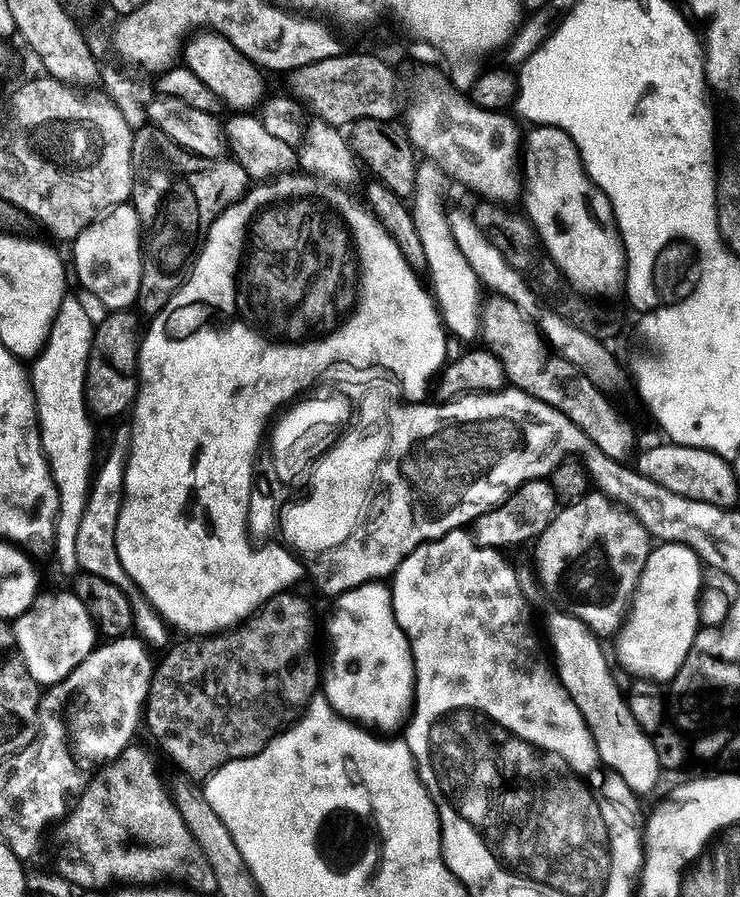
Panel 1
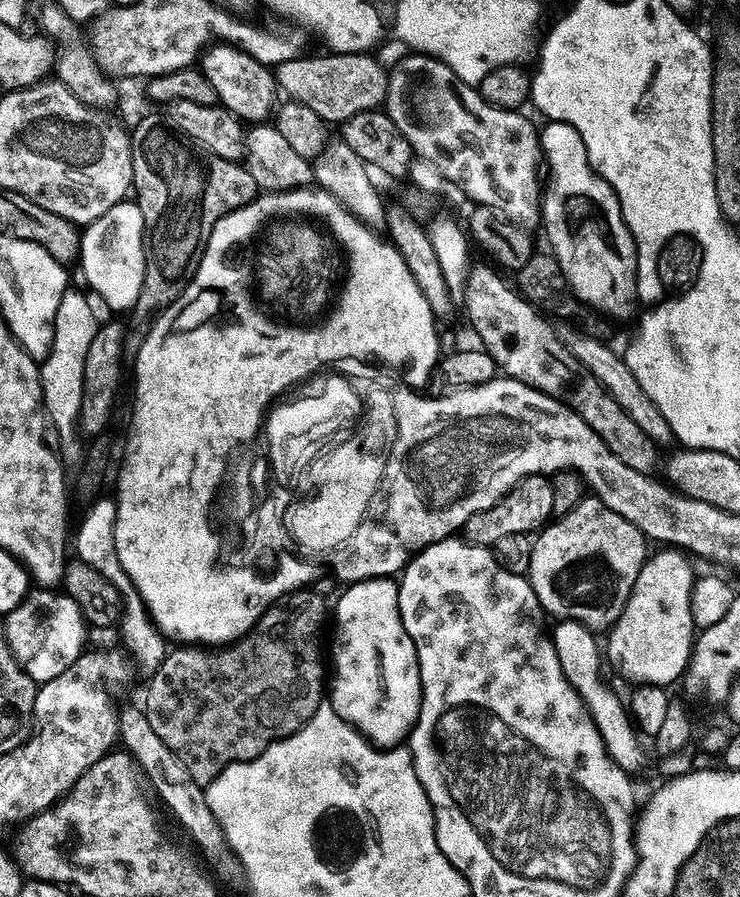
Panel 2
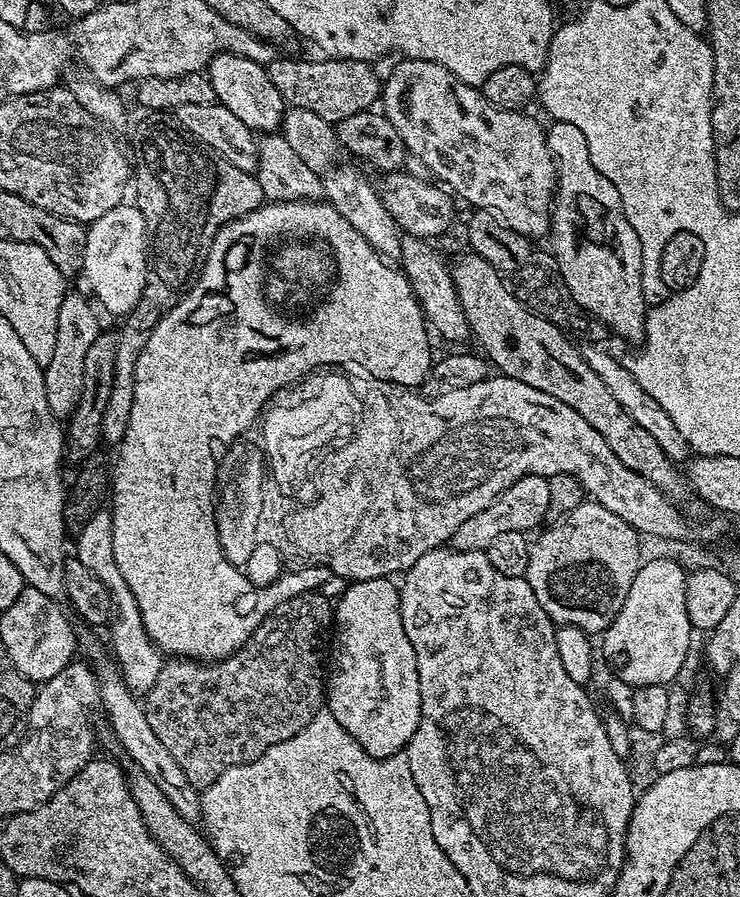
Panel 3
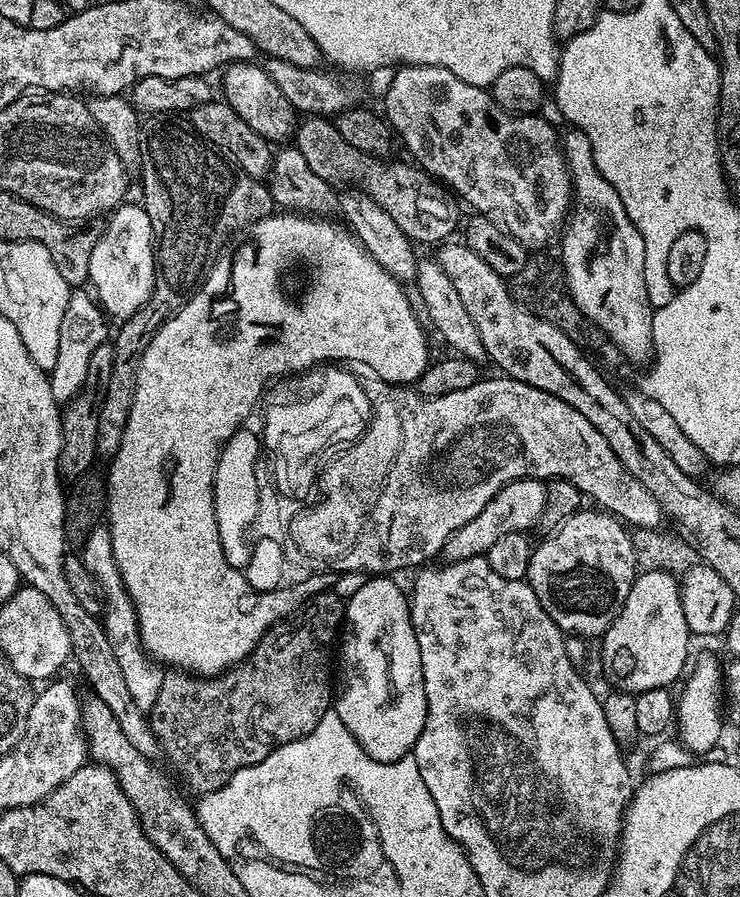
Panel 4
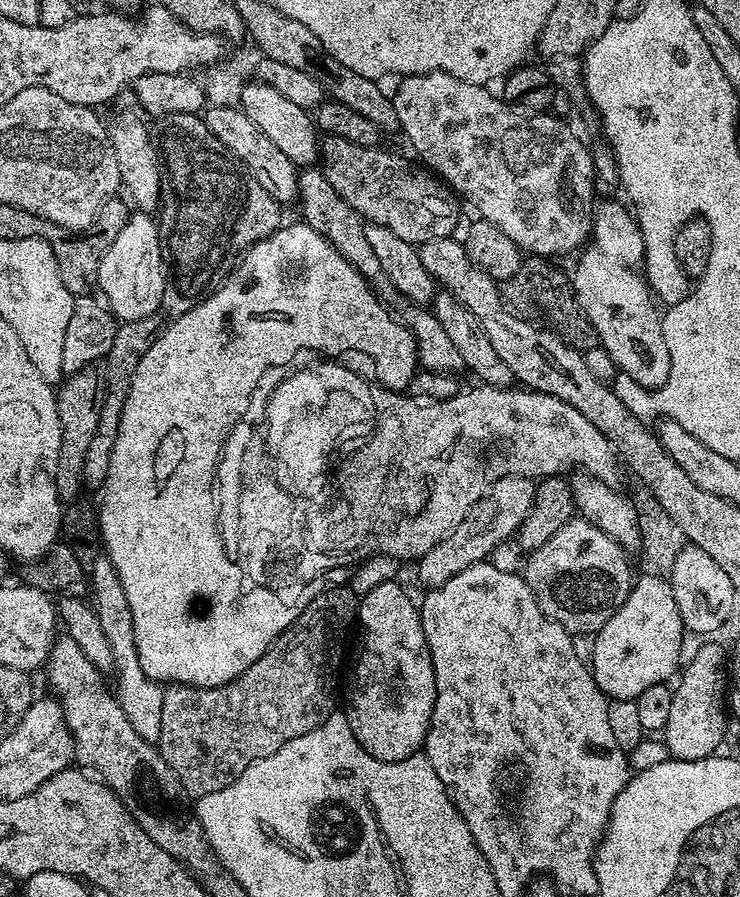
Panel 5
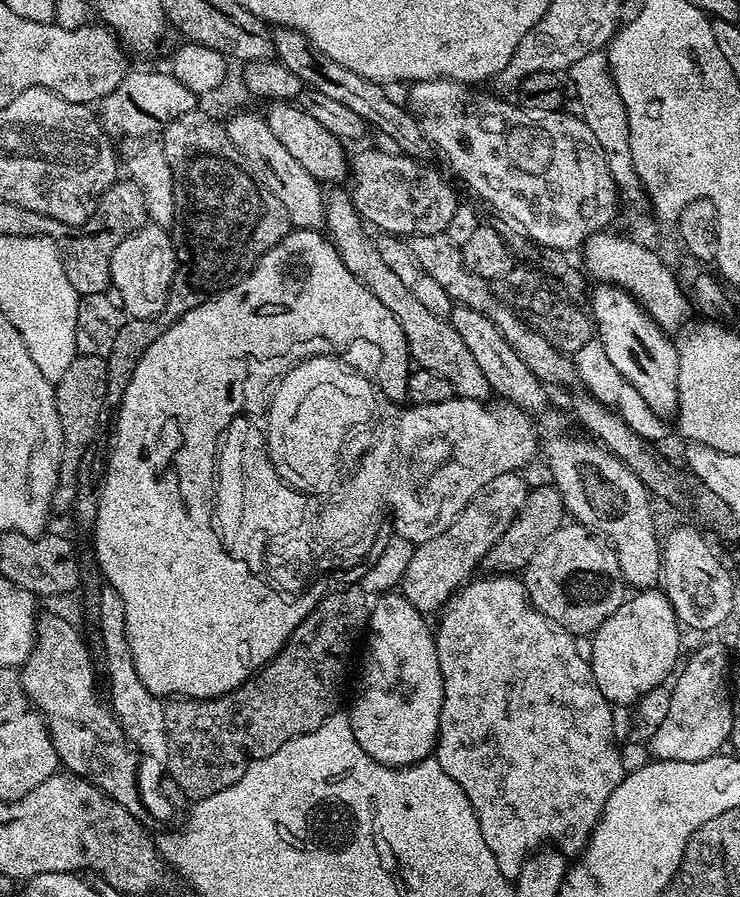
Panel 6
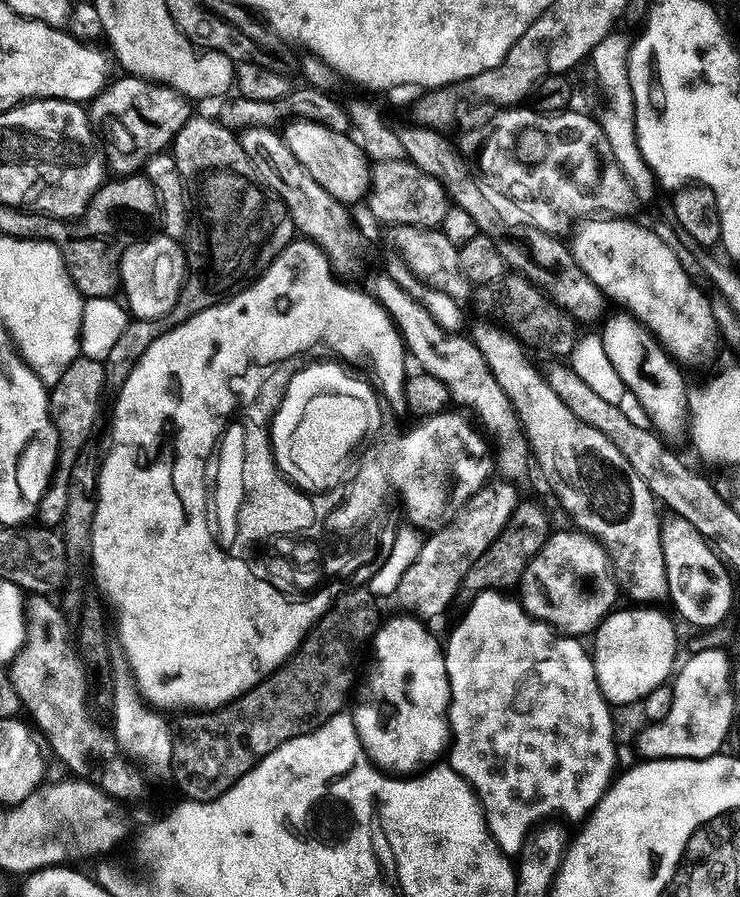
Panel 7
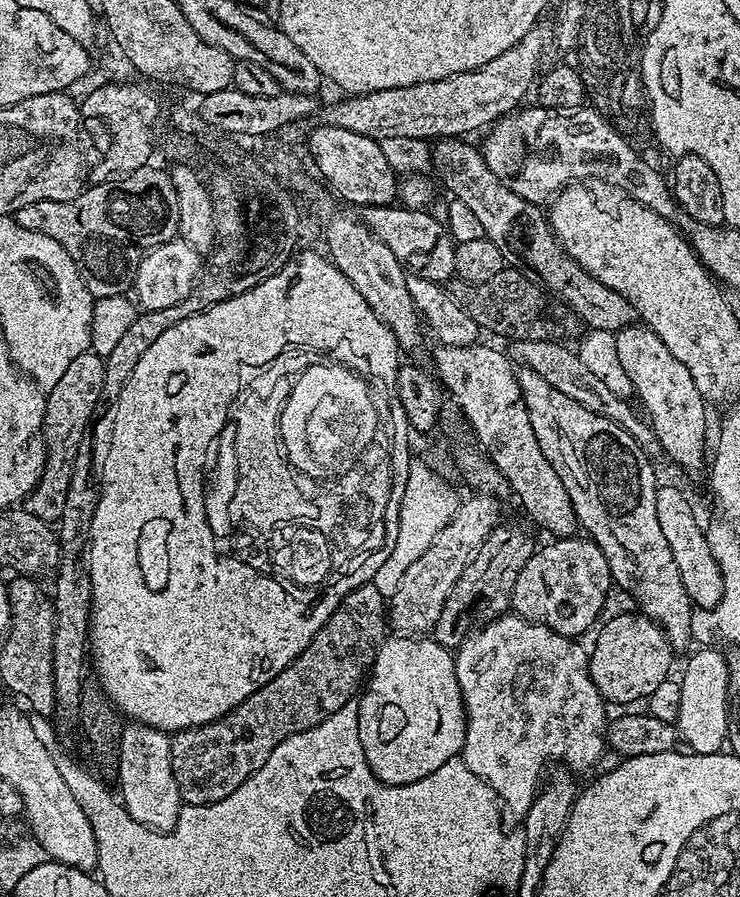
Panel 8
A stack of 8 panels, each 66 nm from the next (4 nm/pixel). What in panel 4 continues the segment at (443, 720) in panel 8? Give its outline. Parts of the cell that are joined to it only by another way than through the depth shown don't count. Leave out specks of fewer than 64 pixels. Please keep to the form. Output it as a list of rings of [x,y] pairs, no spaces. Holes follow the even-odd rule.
[[[376,574],[371,578],[365,579],[364,585],[358,589],[358,594],[347,597],[344,606],[344,622],[342,625],[342,640],[344,636],[344,645],[339,645],[338,660],[344,663],[344,685],[339,685],[338,691],[334,696],[334,711],[338,718],[342,718],[342,726],[350,730],[350,734],[362,746],[362,750],[370,758],[378,762],[394,763],[395,760],[401,760],[402,757],[409,755],[415,749],[418,742],[418,734],[422,734],[422,726],[426,726],[426,686],[422,678],[422,654],[418,650],[418,638],[414,634],[412,625],[412,609],[410,607],[409,597],[395,584],[393,577],[388,574]]]

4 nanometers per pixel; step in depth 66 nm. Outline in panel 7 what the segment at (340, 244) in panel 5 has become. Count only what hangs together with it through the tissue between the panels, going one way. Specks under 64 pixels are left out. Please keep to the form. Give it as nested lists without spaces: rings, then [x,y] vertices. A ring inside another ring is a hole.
[[[380,274],[377,278],[374,288],[375,299],[380,301],[380,305],[388,311],[388,316],[392,319],[392,323],[400,329],[400,337],[404,339],[404,346],[409,357],[412,356],[417,360],[419,367],[425,372],[434,374],[434,378],[438,378],[438,382],[442,382],[448,388],[449,397],[453,401],[456,400],[466,407],[472,408],[471,415],[480,419],[479,427],[493,441],[494,439],[500,443],[500,449],[494,452],[494,468],[503,479],[509,482],[521,482],[528,476],[528,471],[533,471],[534,464],[530,459],[530,449],[527,439],[524,435],[524,428],[520,424],[520,420],[516,416],[514,406],[510,402],[510,398],[506,398],[506,394],[502,390],[502,386],[498,384],[490,366],[486,362],[486,358],[482,358],[482,350],[478,350],[475,342],[464,334],[449,334],[442,330],[442,326],[438,326],[438,322],[434,322],[434,318],[430,318],[430,314],[416,300],[410,298],[410,294],[406,294],[406,290],[402,290],[402,286],[398,286],[398,282],[394,282],[387,274]]]

